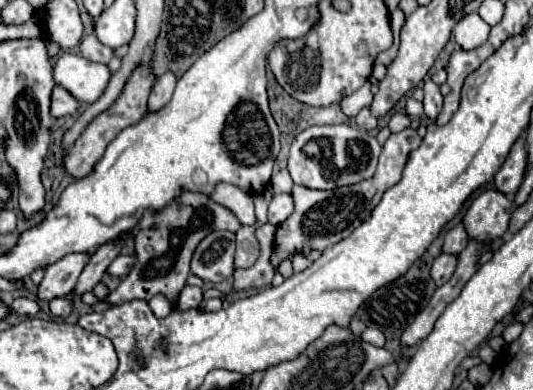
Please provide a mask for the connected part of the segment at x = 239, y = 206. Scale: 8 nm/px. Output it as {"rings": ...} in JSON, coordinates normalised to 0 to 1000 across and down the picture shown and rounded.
{"rings":[[[413,469],[413,479],[405,479],[405,500],[398,500],[398,510],[405,510],[405,521],[428,531],[450,562],[454,577],[480,572],[477,515],[465,495],[454,495],[447,479],[435,479],[428,469]]]}

